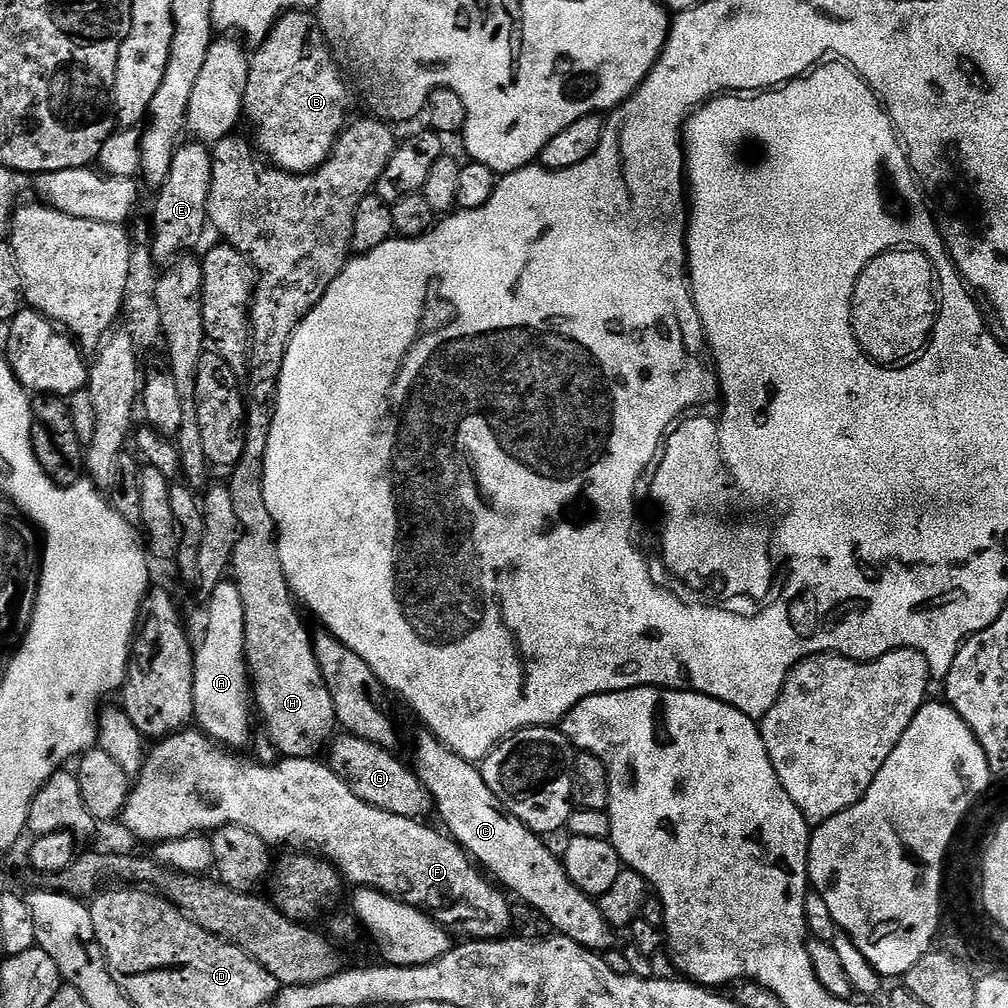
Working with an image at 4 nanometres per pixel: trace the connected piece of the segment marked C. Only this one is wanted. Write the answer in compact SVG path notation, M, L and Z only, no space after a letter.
M424 730L421 733L416 740L411 763L416 777L423 782L426 790L430 790L435 815L440 815L439 823L446 829L447 835L513 897L516 895L523 903L535 908L543 919L545 916L559 935L568 936L583 948L599 949L599 944L610 931L608 921L600 913L599 903L568 877L561 857L557 853L555 856L540 841L543 839L537 833L502 807L500 797L493 794L479 767L475 763L472 765L467 755L453 752L433 732Z

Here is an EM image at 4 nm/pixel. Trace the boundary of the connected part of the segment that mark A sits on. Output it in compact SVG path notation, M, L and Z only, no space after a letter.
M220 583L206 603L206 609L208 609L208 629L204 632L204 641L198 644L194 652L196 658L196 669L194 670L194 710L196 715L194 720L199 731L205 732L217 744L227 746L232 750L240 750L252 732L252 720L248 717L248 708L250 712L250 673L248 662L244 659L242 594L238 594L236 583Z

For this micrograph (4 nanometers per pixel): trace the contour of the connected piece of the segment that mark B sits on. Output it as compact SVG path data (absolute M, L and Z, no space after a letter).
M311 11L283 13L264 42L251 57L244 95L242 116L252 127L251 143L263 159L284 172L312 172L328 161L336 137L346 127L349 81L330 55Z

